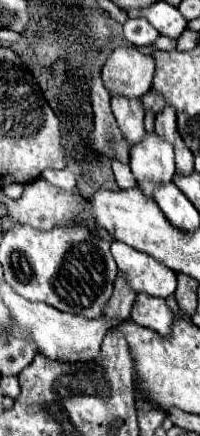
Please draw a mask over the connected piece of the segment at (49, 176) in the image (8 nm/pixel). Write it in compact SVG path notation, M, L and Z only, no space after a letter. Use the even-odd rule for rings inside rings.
M48 169L46 173L42 173L42 177L46 181L50 181L52 185L56 185L60 189L66 189L66 191L70 191L70 189L76 187L76 177L68 169L64 169L64 171L52 171L52 169Z

